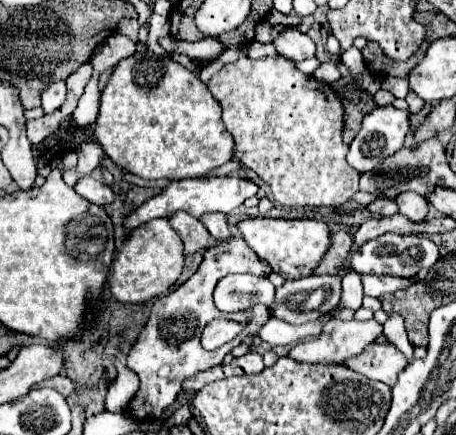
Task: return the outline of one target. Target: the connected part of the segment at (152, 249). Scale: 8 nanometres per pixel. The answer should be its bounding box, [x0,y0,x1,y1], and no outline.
[107,220,183,304]

